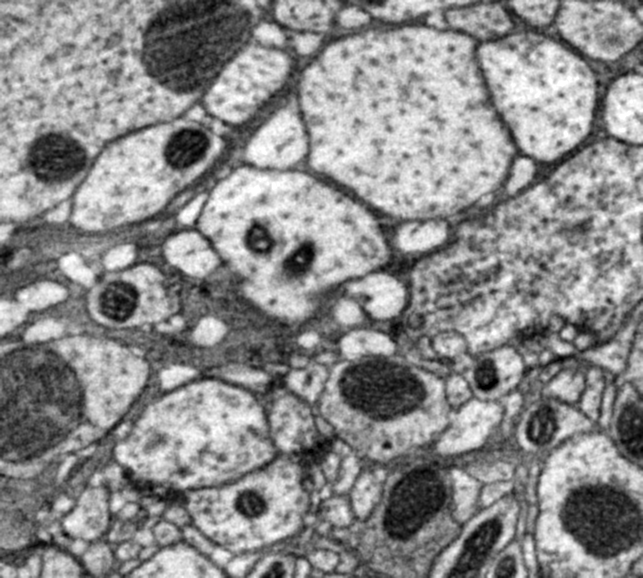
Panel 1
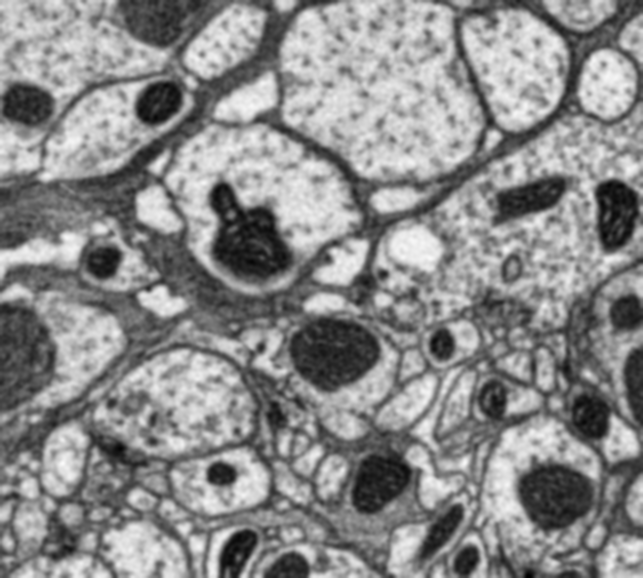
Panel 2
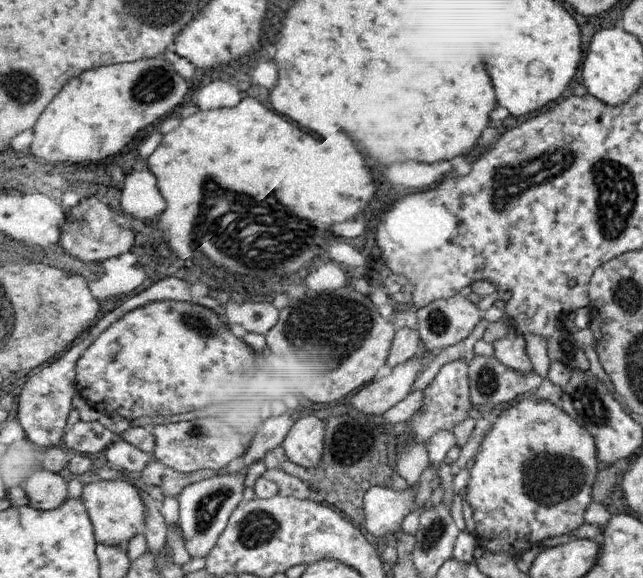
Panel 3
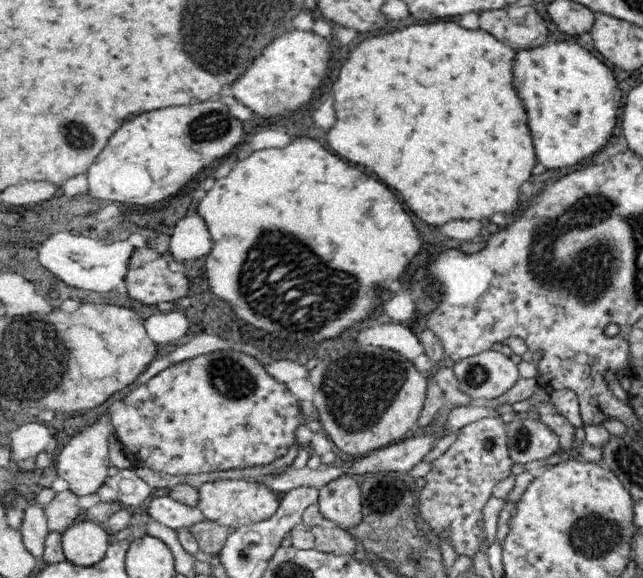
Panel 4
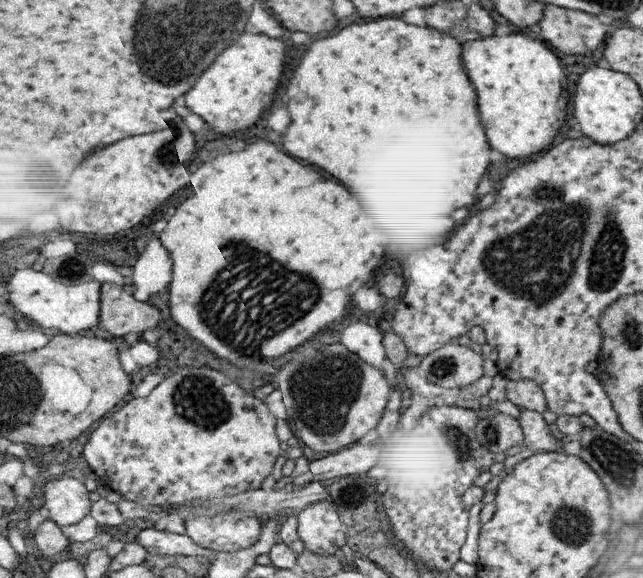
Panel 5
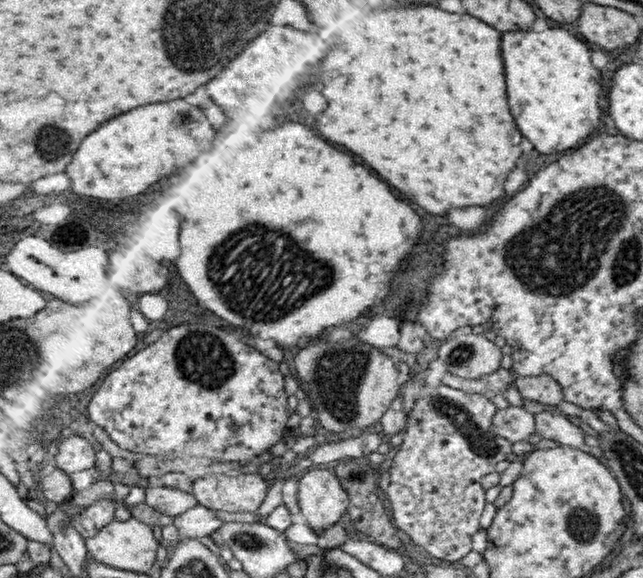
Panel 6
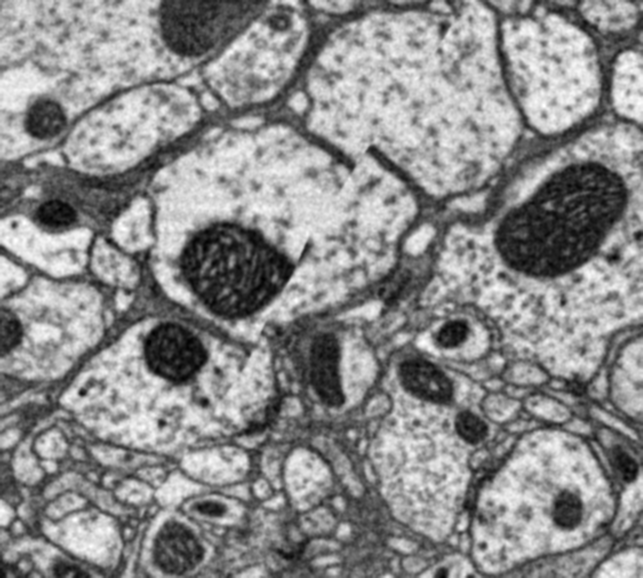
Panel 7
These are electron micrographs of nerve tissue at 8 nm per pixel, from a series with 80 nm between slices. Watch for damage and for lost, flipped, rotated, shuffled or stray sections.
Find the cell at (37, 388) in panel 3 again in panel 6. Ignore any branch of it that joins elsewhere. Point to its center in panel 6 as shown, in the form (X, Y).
(76, 455)

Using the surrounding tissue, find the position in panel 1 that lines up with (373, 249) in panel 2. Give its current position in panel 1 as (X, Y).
(412, 288)

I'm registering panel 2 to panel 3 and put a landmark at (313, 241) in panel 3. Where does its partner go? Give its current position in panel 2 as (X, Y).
(314, 270)

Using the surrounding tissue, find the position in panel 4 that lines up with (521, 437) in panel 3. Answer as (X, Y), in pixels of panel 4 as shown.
(558, 487)

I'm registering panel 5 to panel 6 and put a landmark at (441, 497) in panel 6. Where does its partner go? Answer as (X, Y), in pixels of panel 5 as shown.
(431, 512)

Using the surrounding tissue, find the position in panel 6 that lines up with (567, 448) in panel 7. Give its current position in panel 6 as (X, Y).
(584, 470)

